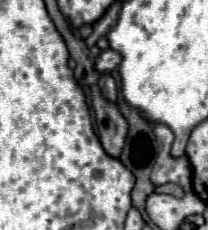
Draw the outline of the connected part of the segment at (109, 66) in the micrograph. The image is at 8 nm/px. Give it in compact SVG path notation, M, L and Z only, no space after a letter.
M107 49L107 51L101 51L99 57L95 59L95 69L99 73L111 73L119 61L121 61L121 55L117 55L113 49Z

